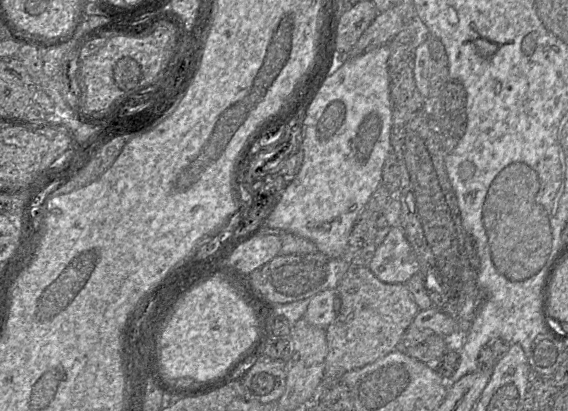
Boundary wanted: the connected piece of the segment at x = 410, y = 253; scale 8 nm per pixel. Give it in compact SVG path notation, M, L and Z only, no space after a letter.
M393 226L376 248L368 268L382 282L406 284L419 272L415 252L399 226Z

